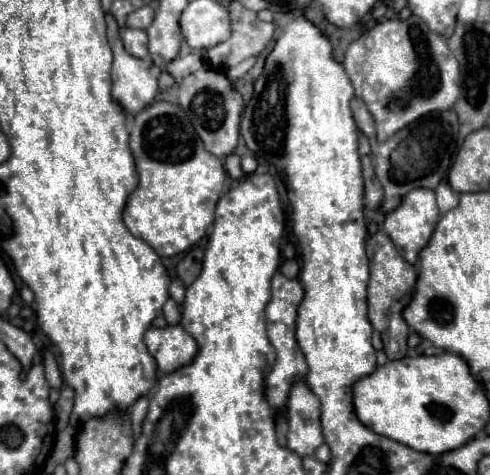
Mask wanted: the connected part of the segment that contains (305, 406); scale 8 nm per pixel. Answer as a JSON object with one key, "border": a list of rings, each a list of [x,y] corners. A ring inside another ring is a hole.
{"border":[[[297,380],[289,392],[287,402],[289,412],[289,434],[287,446],[299,456],[311,456],[321,444],[321,420],[319,420],[319,400],[309,392],[303,380]]]}

